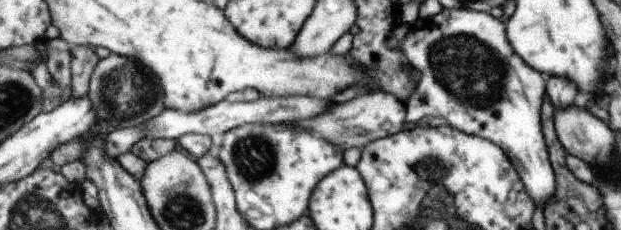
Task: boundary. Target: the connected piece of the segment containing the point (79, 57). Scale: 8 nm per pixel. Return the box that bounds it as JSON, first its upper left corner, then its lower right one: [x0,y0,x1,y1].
[71,46,101,98]

